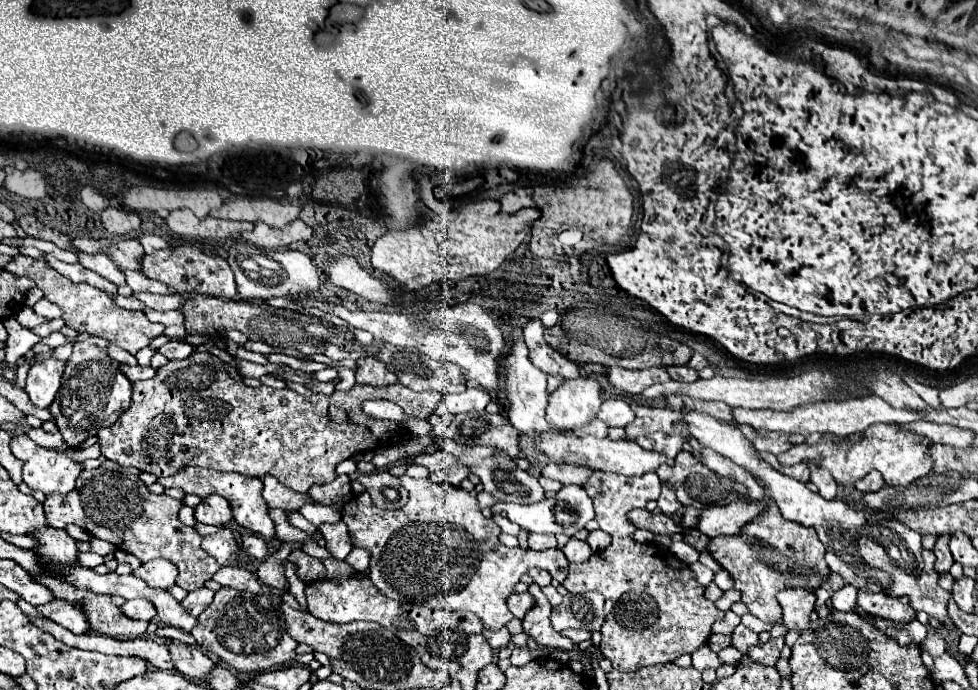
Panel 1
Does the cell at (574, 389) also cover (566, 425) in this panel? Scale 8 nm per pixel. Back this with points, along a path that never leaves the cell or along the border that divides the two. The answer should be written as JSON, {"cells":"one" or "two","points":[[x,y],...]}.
{"cells":"one","points":[[571,407]]}

